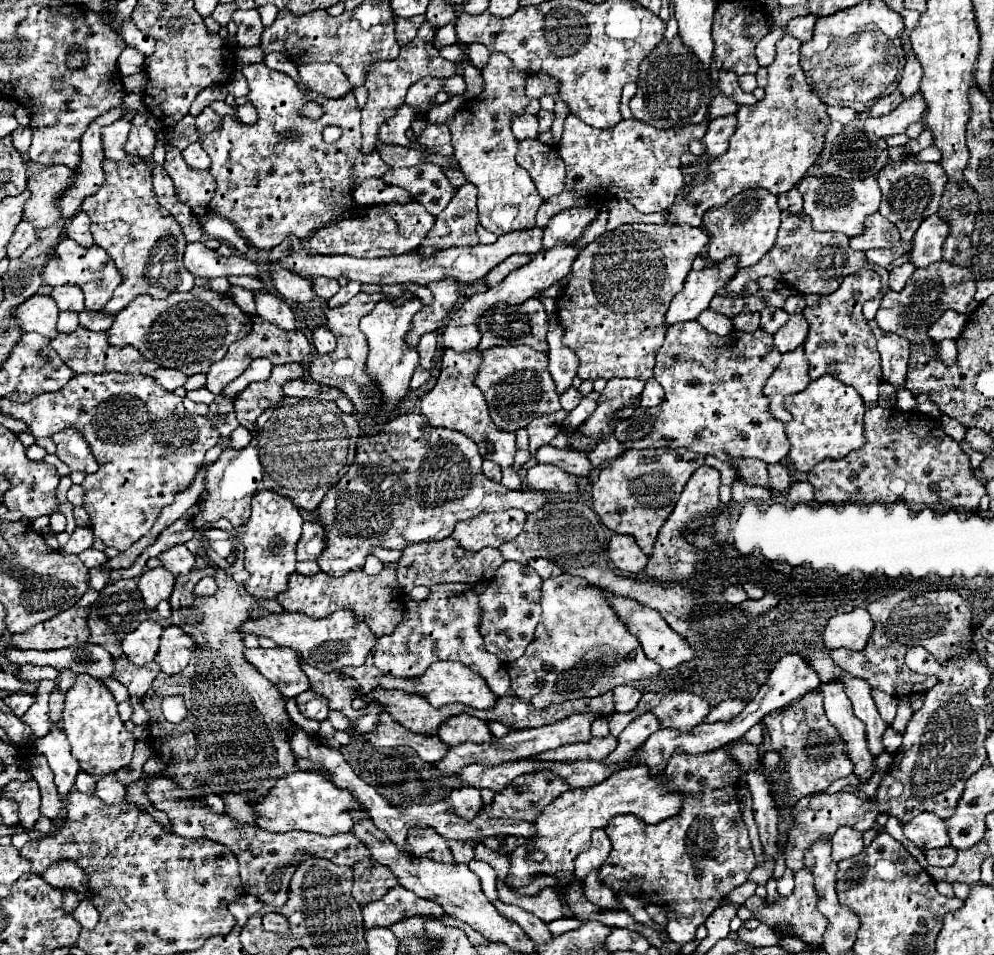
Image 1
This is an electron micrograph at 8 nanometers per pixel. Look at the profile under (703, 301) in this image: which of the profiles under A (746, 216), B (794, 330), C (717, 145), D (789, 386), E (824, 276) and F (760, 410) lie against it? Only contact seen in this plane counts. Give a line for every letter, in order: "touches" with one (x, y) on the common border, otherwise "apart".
A: touches (724, 260)
B: apart
C: apart
D: apart
E: touches (731, 278)
F: touches (681, 321)

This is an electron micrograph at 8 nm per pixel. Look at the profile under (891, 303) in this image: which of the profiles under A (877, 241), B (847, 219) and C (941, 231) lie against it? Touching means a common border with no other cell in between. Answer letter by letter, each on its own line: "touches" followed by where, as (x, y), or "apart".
A: apart
B: apart
C: touches (929, 264)

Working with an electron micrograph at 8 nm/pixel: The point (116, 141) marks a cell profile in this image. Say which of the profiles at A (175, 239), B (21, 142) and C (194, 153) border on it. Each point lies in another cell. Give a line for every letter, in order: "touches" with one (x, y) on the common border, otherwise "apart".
A: touches (116, 160)
B: apart
C: apart

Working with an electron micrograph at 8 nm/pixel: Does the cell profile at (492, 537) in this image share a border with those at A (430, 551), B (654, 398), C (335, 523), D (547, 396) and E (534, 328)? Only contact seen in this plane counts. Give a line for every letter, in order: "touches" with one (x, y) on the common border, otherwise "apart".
A: touches (471, 550)
B: apart
C: touches (488, 511)
D: apart
E: apart

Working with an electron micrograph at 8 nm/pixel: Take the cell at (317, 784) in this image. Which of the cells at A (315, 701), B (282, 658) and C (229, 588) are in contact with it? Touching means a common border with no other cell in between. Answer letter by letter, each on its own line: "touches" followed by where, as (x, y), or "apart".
A: apart
B: apart
C: touches (273, 785)

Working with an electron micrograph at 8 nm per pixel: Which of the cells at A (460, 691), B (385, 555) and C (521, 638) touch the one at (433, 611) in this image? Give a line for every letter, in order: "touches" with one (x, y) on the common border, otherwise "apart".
A: touches (448, 660)
B: apart
C: touches (480, 625)

